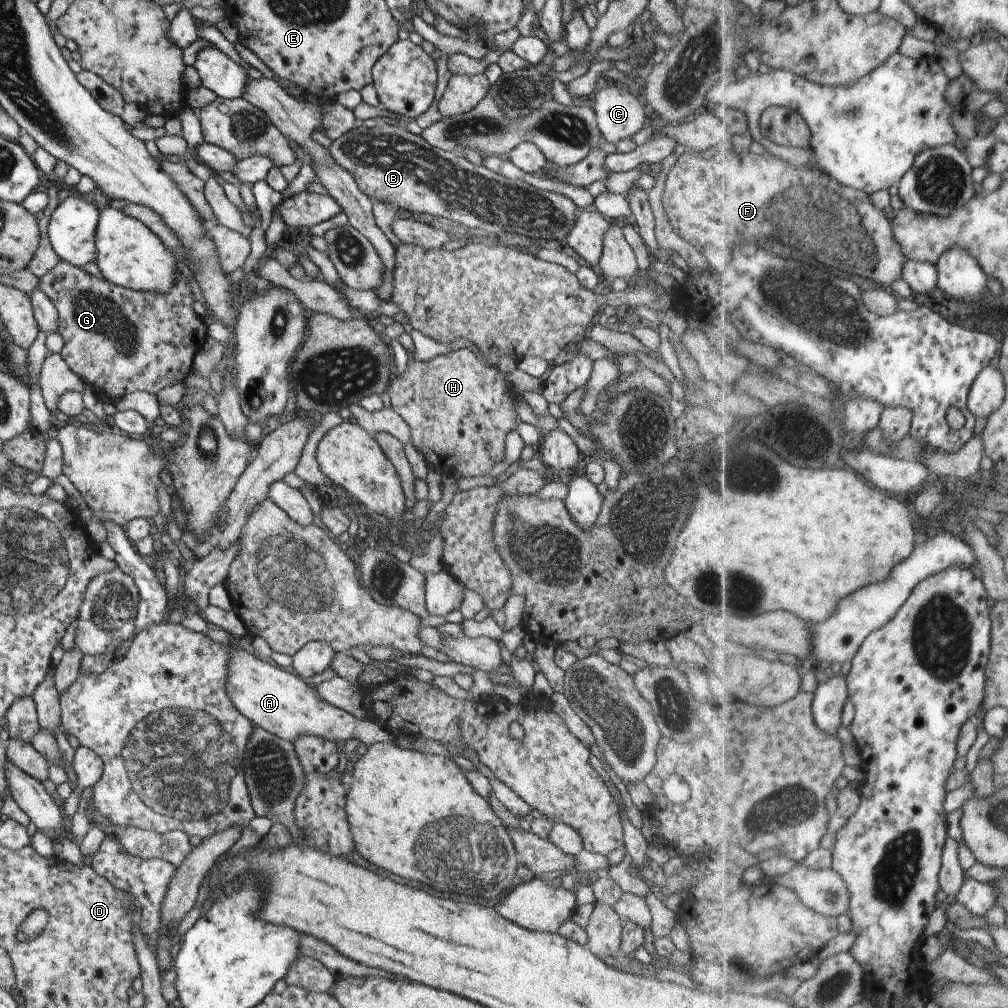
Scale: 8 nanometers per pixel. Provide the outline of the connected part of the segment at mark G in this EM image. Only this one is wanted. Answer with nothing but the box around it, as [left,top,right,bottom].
[38,261,206,400]

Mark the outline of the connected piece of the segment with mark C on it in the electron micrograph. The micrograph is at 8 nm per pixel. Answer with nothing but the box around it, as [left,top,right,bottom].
[592,81,647,145]

